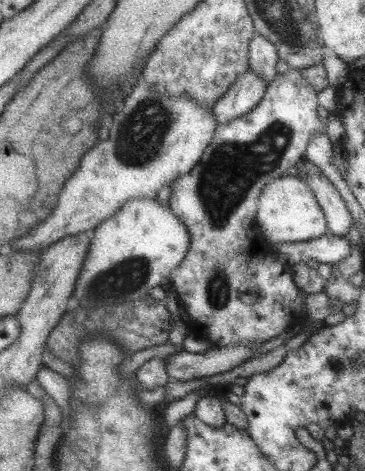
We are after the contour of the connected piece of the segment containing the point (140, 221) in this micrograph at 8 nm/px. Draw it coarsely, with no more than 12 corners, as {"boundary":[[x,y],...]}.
{"boundary":[[152,199],[97,225],[71,306],[149,295],[184,259],[188,228]]}

